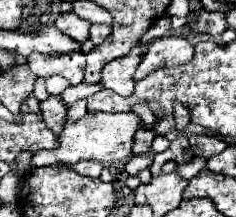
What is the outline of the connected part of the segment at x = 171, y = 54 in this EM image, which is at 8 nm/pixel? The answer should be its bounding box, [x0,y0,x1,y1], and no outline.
[135,36,193,80]

